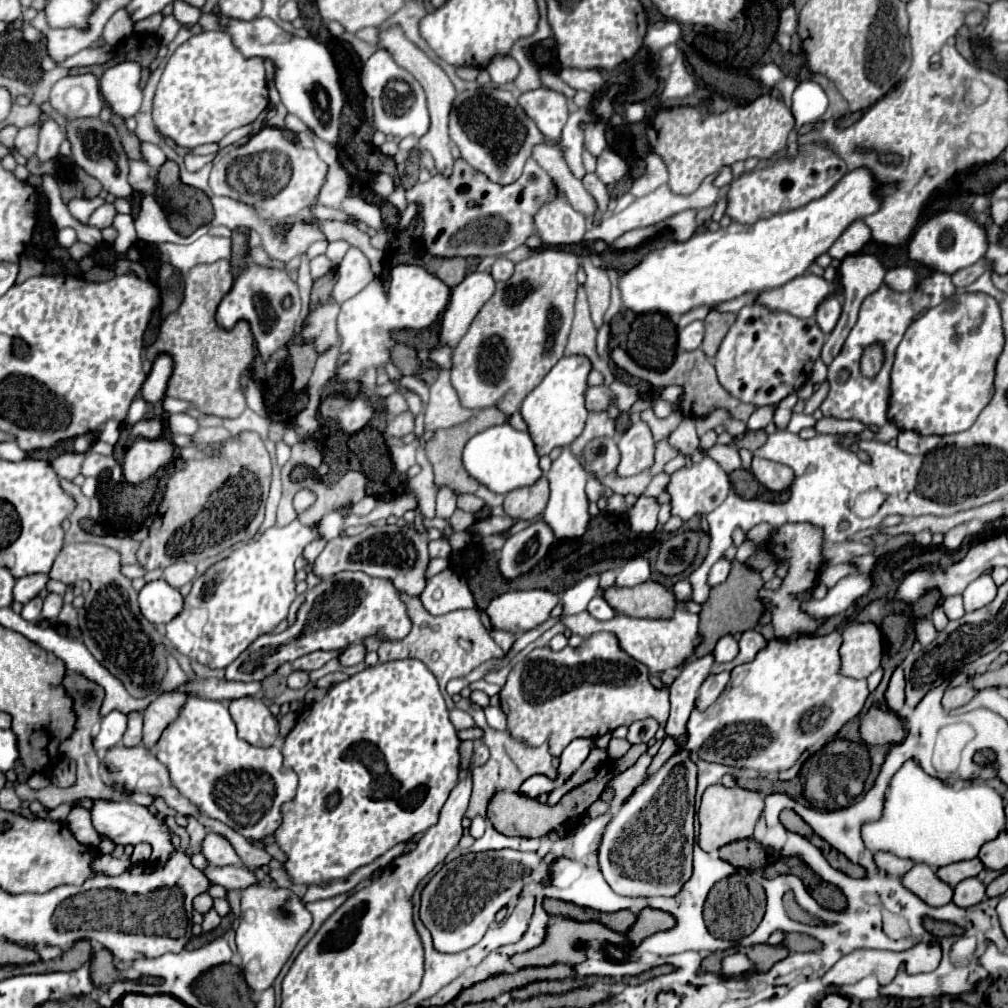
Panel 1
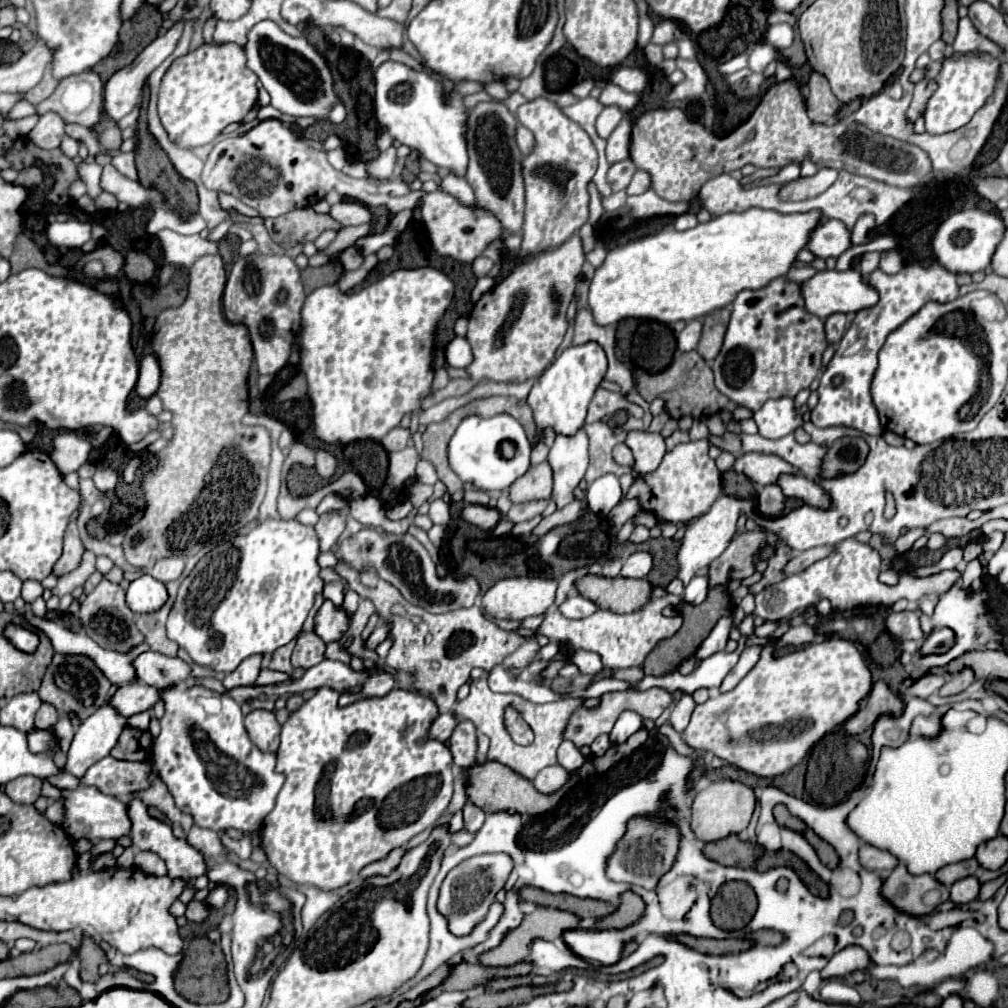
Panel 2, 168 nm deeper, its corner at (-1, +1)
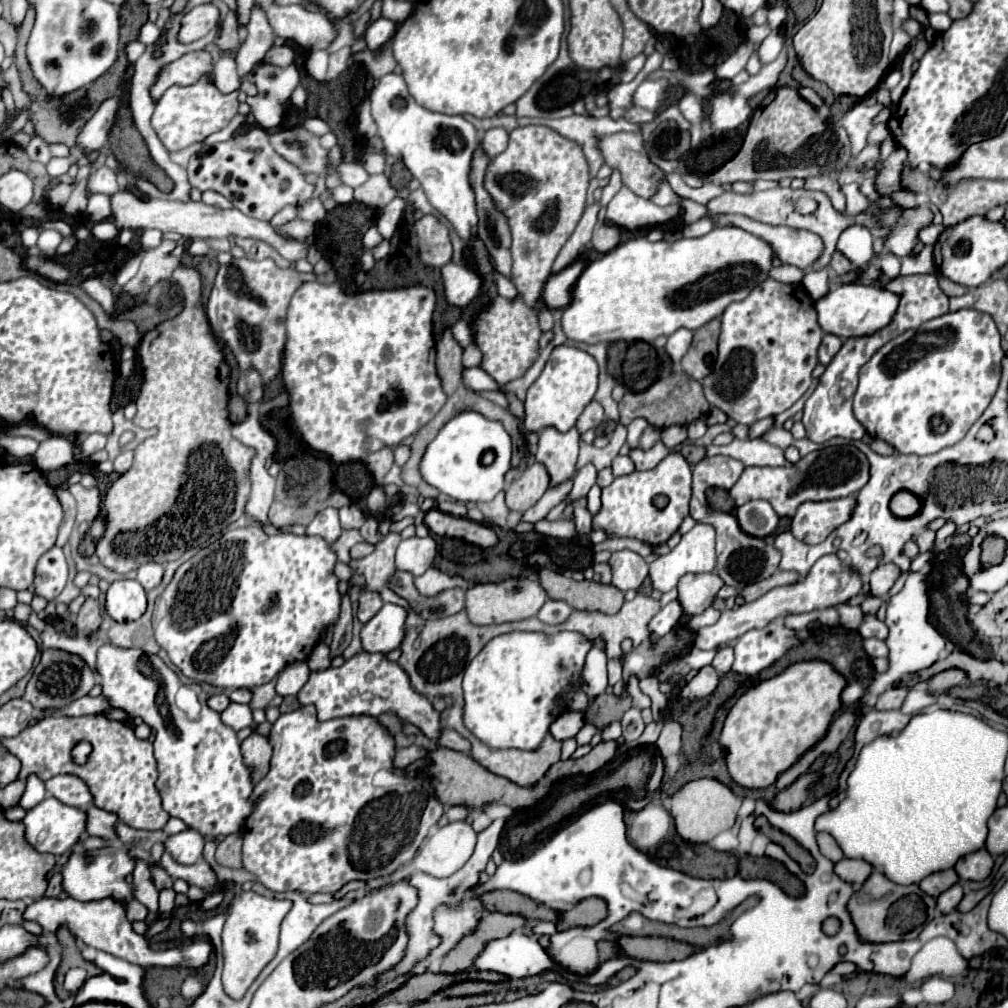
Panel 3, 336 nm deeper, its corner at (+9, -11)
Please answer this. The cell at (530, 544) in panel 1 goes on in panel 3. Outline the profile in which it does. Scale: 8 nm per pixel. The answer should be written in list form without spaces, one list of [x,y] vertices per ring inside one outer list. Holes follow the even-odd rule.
[[[586,465],[586,467],[582,467],[582,469],[576,473],[576,477],[574,477],[574,481],[572,481],[572,491],[570,491],[570,495],[568,495],[568,505],[566,505],[564,513],[562,513],[566,521],[572,521],[572,519],[574,519],[574,503],[576,503],[578,499],[586,497],[588,491],[590,491],[590,487],[592,487],[594,483],[596,483],[596,469],[594,469],[594,465]]]

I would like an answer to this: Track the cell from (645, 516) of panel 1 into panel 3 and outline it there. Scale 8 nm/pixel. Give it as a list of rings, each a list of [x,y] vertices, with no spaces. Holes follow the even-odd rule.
[[[616,551],[610,557],[612,585],[620,591],[638,589],[648,575],[648,563],[634,551]]]

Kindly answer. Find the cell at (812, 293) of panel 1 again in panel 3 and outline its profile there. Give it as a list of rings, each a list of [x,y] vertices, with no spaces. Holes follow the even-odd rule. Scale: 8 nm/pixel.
[[[840,285],[832,291],[828,291],[824,297],[814,301],[814,309],[818,311],[818,323],[824,333],[838,335],[842,339],[848,337],[862,337],[862,335],[872,335],[878,329],[886,327],[896,313],[898,307],[898,295],[880,289],[878,285]]]

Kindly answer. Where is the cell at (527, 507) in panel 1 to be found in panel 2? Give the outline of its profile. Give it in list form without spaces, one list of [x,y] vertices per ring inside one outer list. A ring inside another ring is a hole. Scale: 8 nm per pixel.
[[[548,461],[530,467],[522,477],[518,477],[510,489],[512,503],[526,503],[536,499],[548,499],[552,495],[552,469]]]

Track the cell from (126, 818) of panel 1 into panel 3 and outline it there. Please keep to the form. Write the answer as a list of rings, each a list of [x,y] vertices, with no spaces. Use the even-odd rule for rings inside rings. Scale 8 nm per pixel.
[[[46,797],[42,803],[38,803],[34,809],[30,809],[22,821],[26,825],[26,839],[36,851],[62,855],[68,849],[72,849],[74,845],[78,845],[82,837],[86,837],[86,829],[84,829],[86,819],[88,819],[88,815],[82,809],[64,805],[62,801],[56,801],[54,797]]]

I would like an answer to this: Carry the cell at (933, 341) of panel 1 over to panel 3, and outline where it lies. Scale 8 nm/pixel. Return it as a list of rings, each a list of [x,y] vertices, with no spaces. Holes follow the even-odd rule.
[[[960,309],[960,311],[954,311],[954,313],[946,313],[946,315],[940,315],[932,321],[926,321],[924,325],[920,325],[918,329],[908,329],[906,333],[898,335],[896,339],[888,341],[884,347],[880,347],[872,359],[860,369],[860,385],[858,385],[858,391],[854,395],[854,415],[856,419],[866,427],[868,435],[872,439],[882,439],[886,443],[890,443],[896,451],[900,453],[914,453],[914,455],[930,455],[930,453],[938,453],[940,449],[948,447],[948,445],[954,445],[956,441],[960,441],[968,429],[982,417],[984,409],[990,405],[998,385],[1000,385],[1000,373],[1002,373],[1002,357],[1004,357],[1004,351],[1000,347],[1000,331],[996,327],[996,323],[992,321],[992,317],[988,313],[980,313],[976,309]]]

